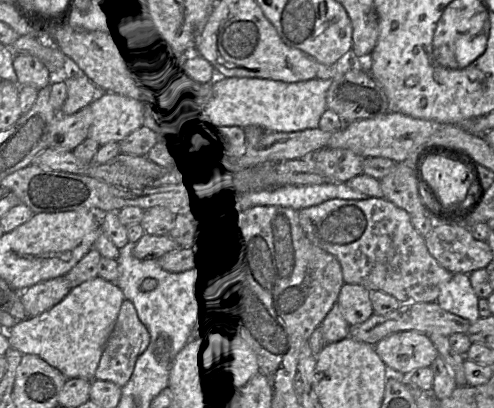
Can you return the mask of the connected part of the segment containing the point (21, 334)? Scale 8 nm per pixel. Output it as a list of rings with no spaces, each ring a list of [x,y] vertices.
[[[97,276],[73,288],[49,310],[5,330],[6,336],[10,347],[39,356],[67,379],[93,380],[125,299],[116,283]]]

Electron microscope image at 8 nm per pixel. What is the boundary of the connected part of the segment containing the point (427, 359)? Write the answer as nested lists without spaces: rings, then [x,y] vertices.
[[[404,331],[391,334],[379,341],[374,350],[387,366],[390,376],[406,376],[417,369],[430,367],[439,356],[428,335],[418,331]]]

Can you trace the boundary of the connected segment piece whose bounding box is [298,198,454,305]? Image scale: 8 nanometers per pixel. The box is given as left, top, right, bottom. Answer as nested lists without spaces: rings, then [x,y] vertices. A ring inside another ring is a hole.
[[[366,198],[364,200],[332,199],[316,206],[301,209],[298,211],[298,216],[299,222],[310,242],[333,255],[339,262],[342,271],[343,285],[356,284],[364,287],[368,291],[384,292],[397,299],[400,305],[409,303],[433,303],[436,302],[443,285],[446,284],[454,275],[453,273],[441,267],[429,254],[424,238],[416,232],[411,224],[410,215],[403,209],[395,206],[393,203],[387,201],[384,198]]]

